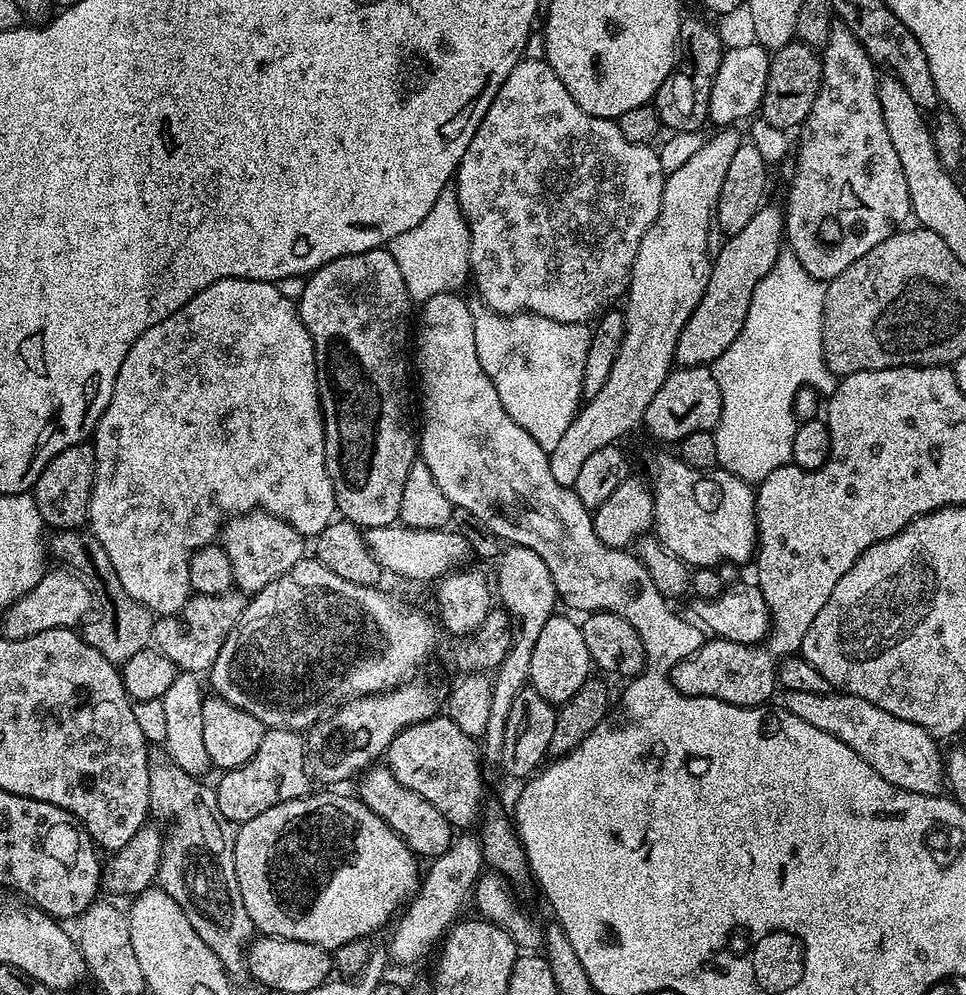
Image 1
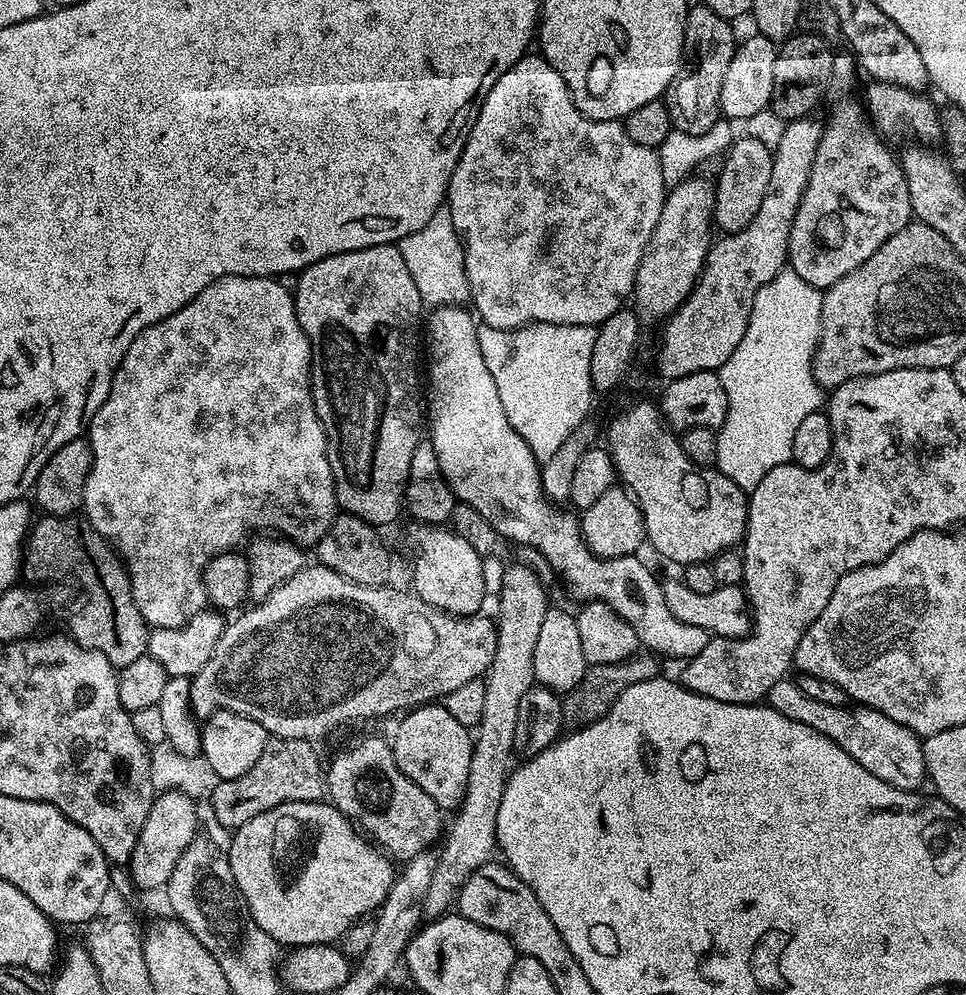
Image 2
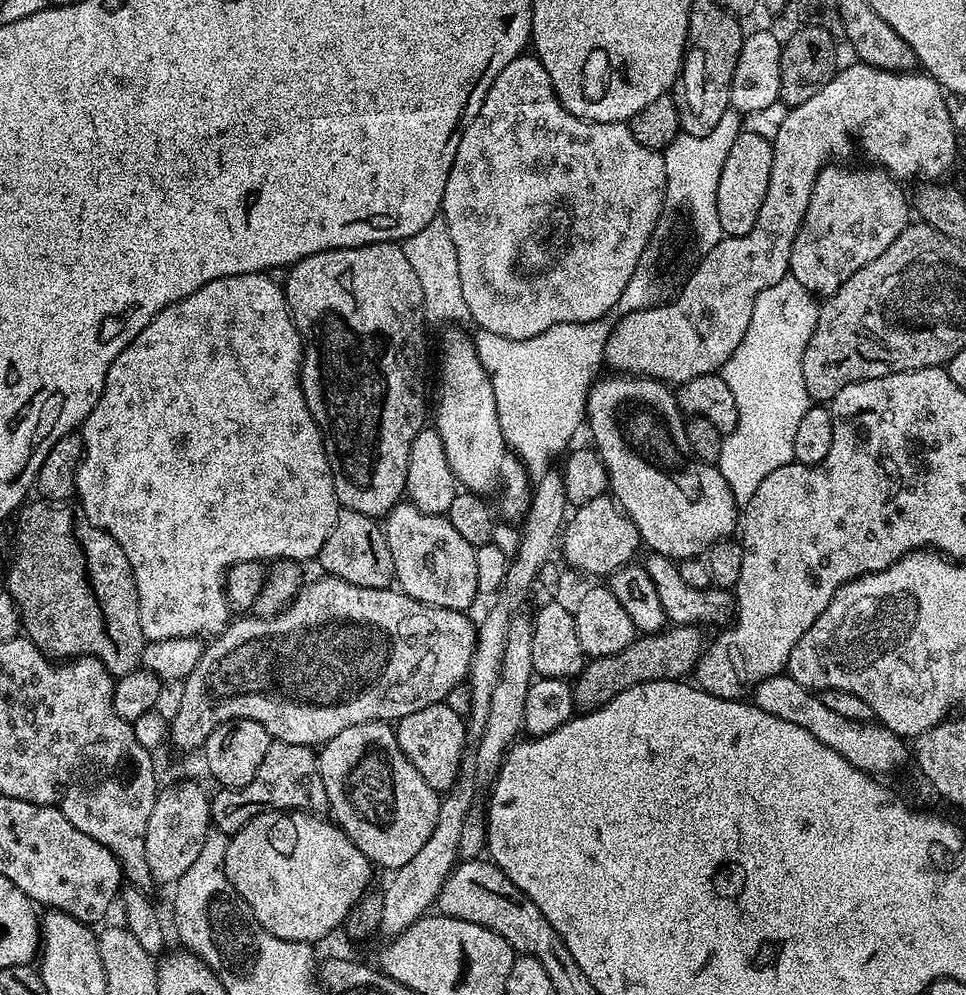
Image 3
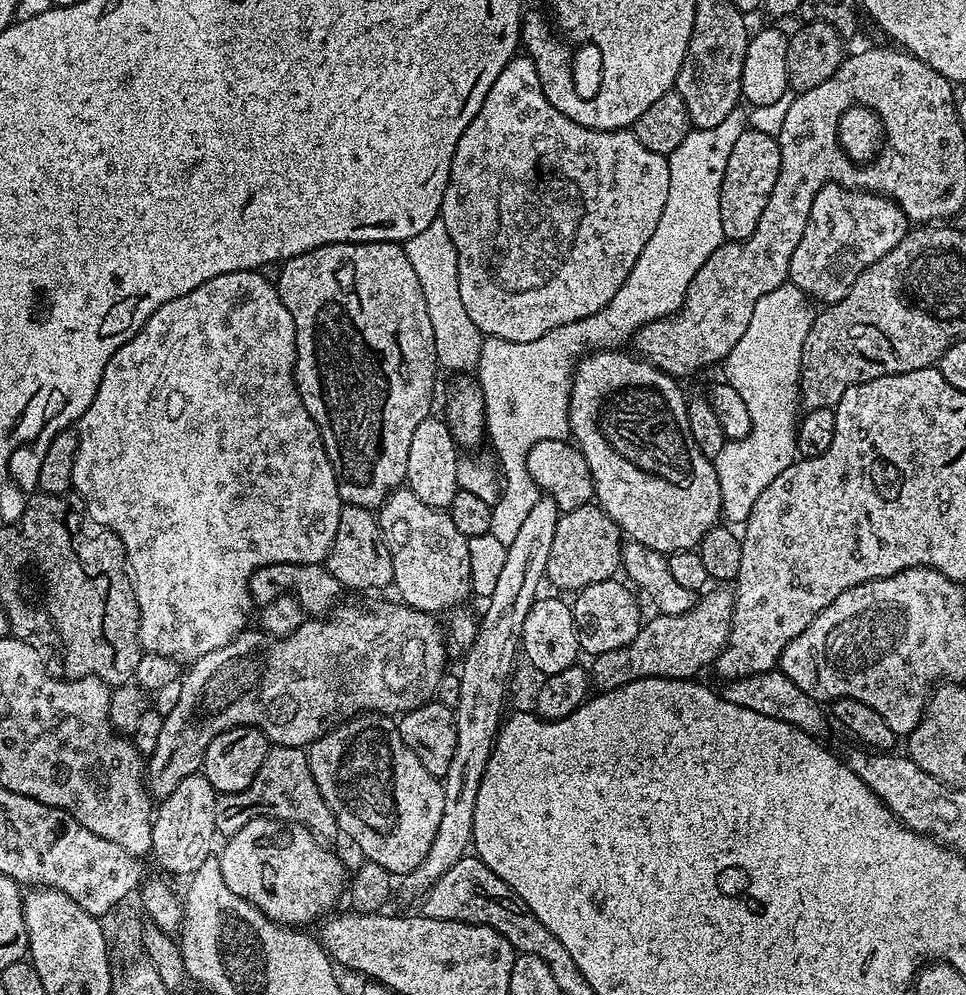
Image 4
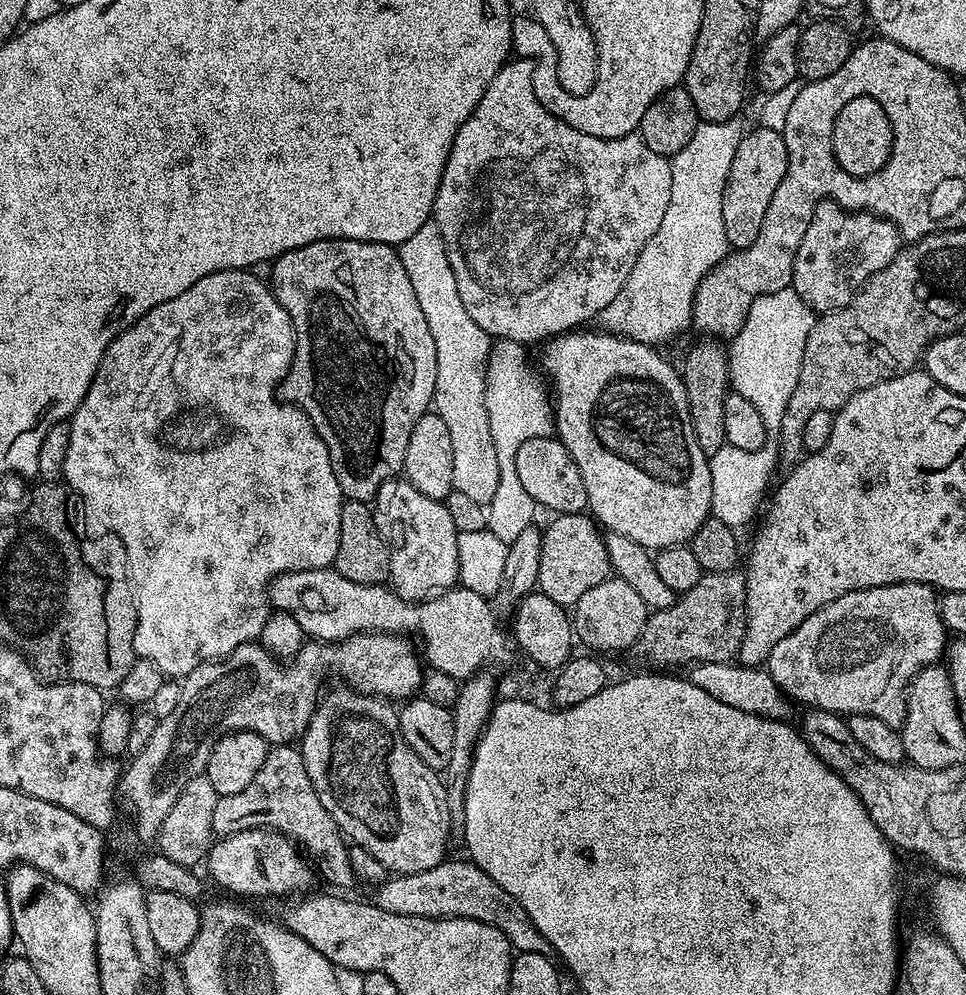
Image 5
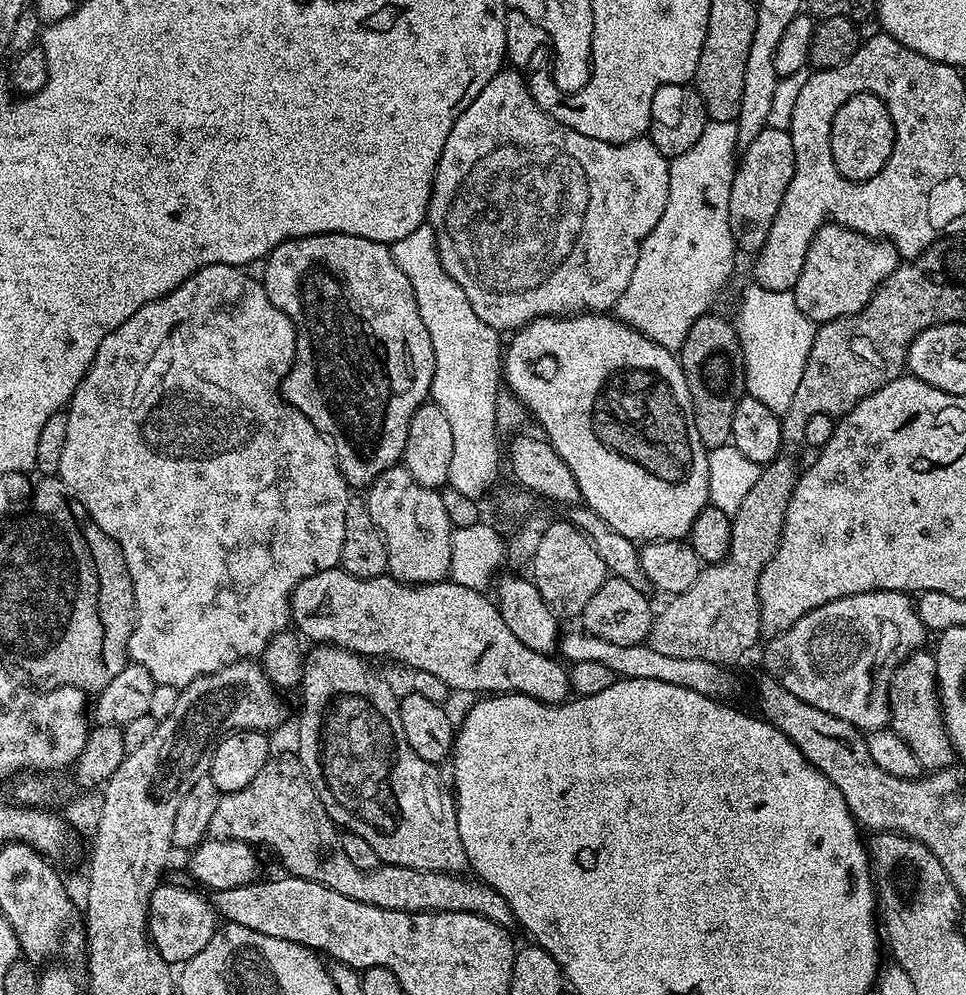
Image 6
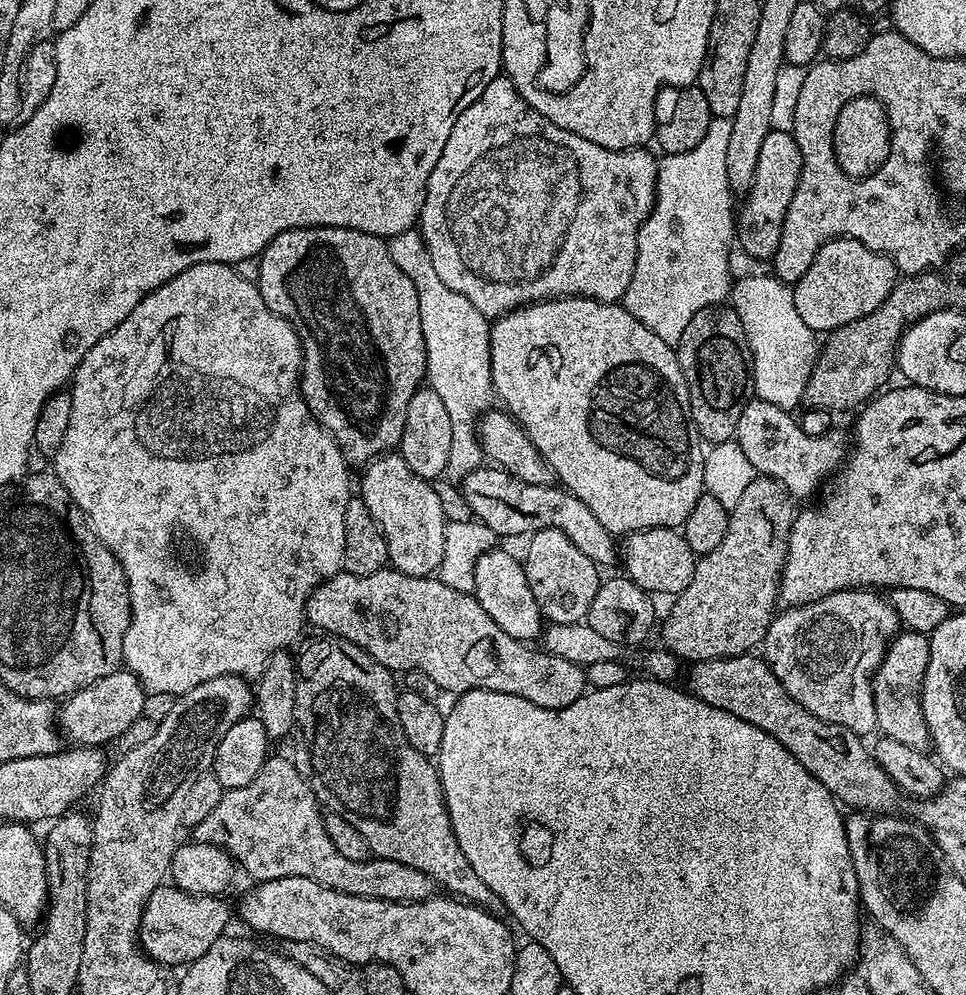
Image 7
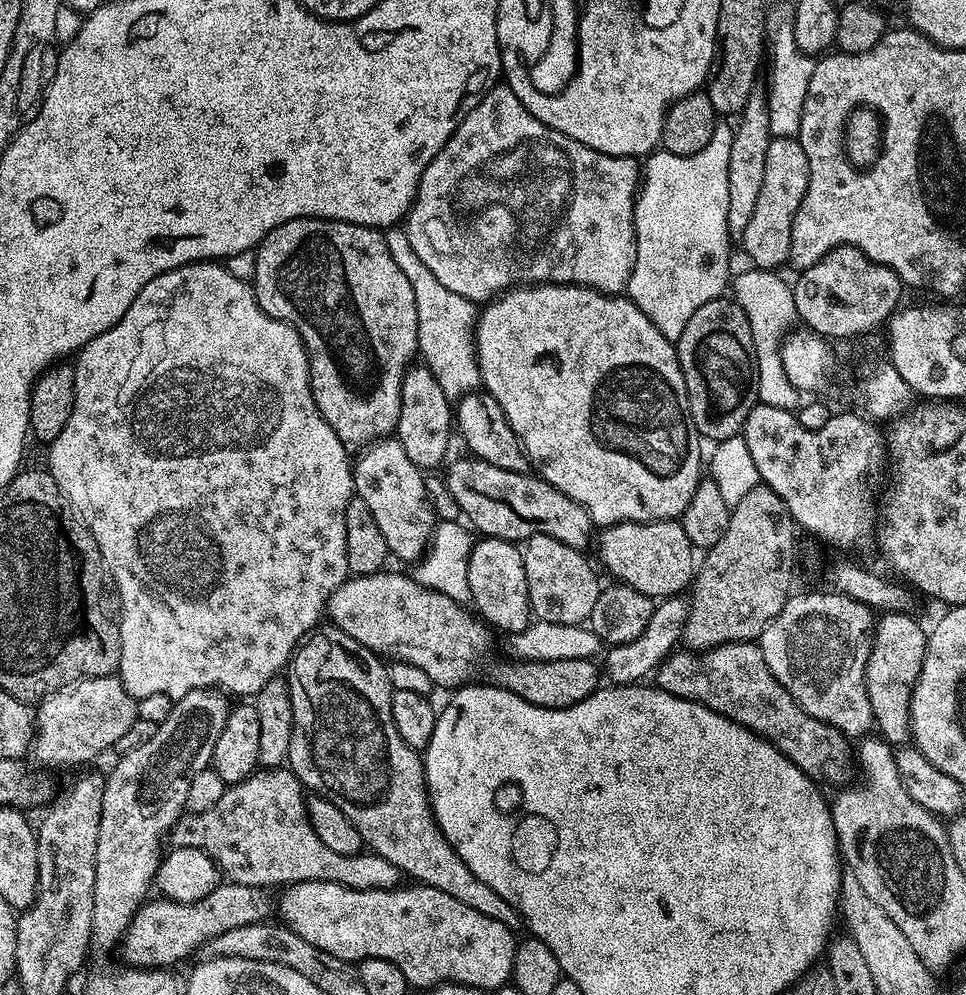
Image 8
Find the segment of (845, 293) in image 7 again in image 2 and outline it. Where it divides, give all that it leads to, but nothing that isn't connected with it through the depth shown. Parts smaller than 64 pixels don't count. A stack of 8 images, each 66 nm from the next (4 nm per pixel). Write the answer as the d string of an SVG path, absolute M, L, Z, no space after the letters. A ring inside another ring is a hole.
M840 104L829 114L828 121L823 121L814 166L810 166L810 178L806 182L798 214L794 214L794 226L790 226L788 264L799 278L821 290L850 274L850 270L862 266L862 262L866 262L882 242L898 234L898 230L905 228L913 219L910 190L906 186L904 171L900 169L900 161L894 152L892 156L891 150L884 145L887 144L885 137L876 131L865 109L857 104Z

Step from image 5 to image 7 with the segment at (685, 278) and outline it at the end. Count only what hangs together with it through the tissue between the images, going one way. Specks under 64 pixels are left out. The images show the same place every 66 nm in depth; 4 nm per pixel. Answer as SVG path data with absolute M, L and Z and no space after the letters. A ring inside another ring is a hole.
M715 117L710 122L710 130L706 130L706 138L702 138L702 142L698 142L698 146L694 146L694 150L686 150L686 154L664 156L659 161L656 169L656 204L653 206L650 215L644 219L644 224L638 234L638 254L634 262L634 278L630 278L630 286L626 286L626 294L622 303L627 312L634 314L634 318L638 318L638 322L642 322L642 326L646 326L646 330L658 334L658 338L662 338L662 342L673 346L680 343L682 330L686 330L690 318L694 318L694 314L698 314L698 310L706 310L712 308L715 304L724 304L727 301L728 283L732 280L731 274L728 273L728 255L731 254L732 248L734 252L734 237L736 234L734 204L732 208L734 197L726 178L726 149L730 143L731 129L732 121L729 117Z

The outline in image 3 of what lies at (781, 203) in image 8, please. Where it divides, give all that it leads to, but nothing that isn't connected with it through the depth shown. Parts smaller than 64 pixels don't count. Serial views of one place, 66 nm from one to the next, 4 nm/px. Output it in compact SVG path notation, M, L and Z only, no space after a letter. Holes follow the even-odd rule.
M741 130L730 154L726 158L724 173L720 179L719 203L722 205L722 232L724 236L750 234L754 222L758 222L758 210L766 198L766 186L770 186L772 169L772 141L758 138Z

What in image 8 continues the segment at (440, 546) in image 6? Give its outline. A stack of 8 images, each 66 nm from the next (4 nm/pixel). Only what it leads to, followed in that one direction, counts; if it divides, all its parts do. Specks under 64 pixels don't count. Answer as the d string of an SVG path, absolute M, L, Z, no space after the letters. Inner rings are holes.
M385 438L371 444L359 453L352 470L352 483L355 495L366 502L370 514L374 514L374 522L378 522L378 530L382 530L382 538L386 538L386 546L393 557L400 560L419 561L428 551L432 542L432 531L438 523L436 511L428 500L428 491L424 485L425 473L410 462L406 450L402 450L399 439Z

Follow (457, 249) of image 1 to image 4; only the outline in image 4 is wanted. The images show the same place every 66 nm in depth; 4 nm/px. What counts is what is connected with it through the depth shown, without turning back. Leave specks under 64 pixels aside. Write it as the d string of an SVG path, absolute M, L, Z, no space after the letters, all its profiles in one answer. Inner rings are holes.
M439 219L430 222L426 230L403 241L402 247L422 286L422 298L426 298L430 326L434 326L437 365L441 369L449 368L452 372L460 372L456 374L467 373L464 372L467 368L475 369L480 363L482 333L478 326L474 326L474 322L470 322L466 306L462 306L462 293L458 290L458 254L454 250L454 242L450 242L450 230L446 230L446 222Z

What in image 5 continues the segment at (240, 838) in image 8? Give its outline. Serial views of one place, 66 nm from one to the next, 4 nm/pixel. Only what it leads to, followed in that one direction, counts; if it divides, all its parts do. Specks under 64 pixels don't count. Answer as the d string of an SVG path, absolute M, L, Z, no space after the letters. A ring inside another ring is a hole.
M288 742L269 747L266 762L262 762L262 770L254 774L250 786L246 786L246 790L238 790L238 794L217 799L212 823L212 831L217 837L232 836L235 832L251 828L272 828L296 841L319 879L321 876L326 883L333 884L336 887L333 889L344 890L340 888L354 884L351 866L348 865L349 845L330 810L322 806L314 790L314 782L310 782L310 774L306 774L299 747ZM446 858L438 866L430 870L422 870L418 874L392 874L380 884L375 885L374 903L390 914L417 916L418 918L434 918L449 920L462 918L494 926L512 943L517 953L521 952L552 952L550 942L538 934L538 930L524 915L522 906L494 878L487 876L477 864L467 858L452 860Z

